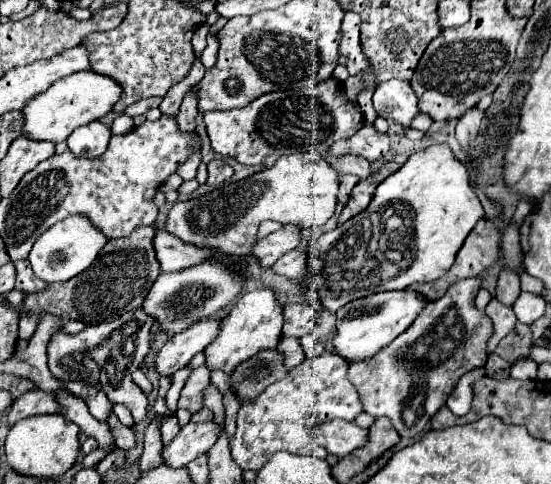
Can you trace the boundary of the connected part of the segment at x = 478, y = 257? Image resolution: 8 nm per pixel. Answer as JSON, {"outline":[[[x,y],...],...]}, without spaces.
{"outline":[[[479,219],[473,231],[469,233],[469,237],[465,239],[463,247],[459,249],[451,269],[441,279],[433,283],[421,283],[421,285],[415,283],[407,291],[419,293],[427,301],[439,299],[455,281],[477,277],[483,269],[493,265],[497,261],[497,243],[499,243],[499,235],[495,225],[489,219]]]}

